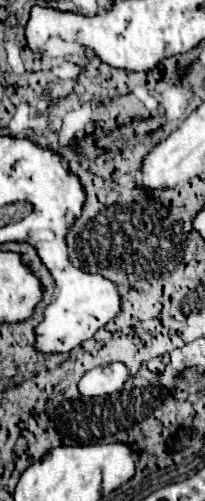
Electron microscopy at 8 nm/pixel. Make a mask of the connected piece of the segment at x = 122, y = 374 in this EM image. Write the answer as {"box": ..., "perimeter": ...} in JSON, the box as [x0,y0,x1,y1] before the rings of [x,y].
{"box":[78,363,128,397],"perimeter":[[[110,363],[104,367],[90,369],[78,383],[78,391],[84,397],[100,397],[116,393],[128,379],[128,369],[124,363]]]}

